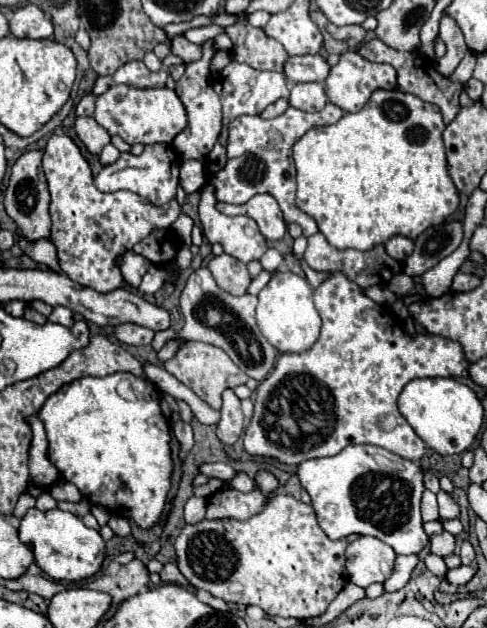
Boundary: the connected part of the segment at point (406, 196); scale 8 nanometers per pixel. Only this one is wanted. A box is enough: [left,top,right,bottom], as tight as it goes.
[294,89,460,251]

